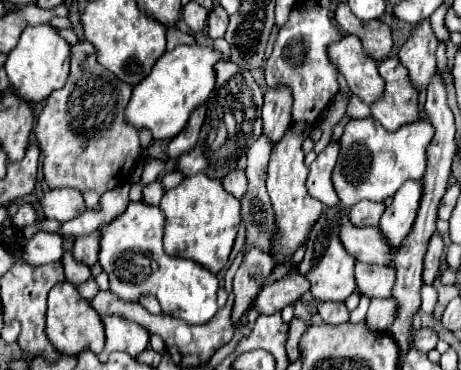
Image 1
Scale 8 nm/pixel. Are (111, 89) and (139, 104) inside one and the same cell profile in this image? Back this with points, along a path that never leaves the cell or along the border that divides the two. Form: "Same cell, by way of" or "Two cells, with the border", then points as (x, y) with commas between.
Two cells, with the border (133, 86), (133, 92), (130, 96), (128, 107), (126, 108), (126, 120), (128, 120), (128, 122), (138, 130)

